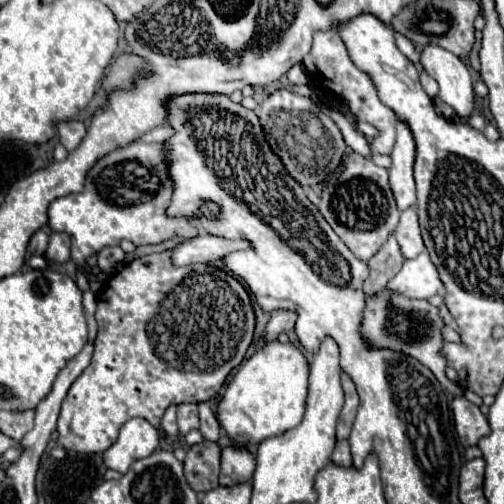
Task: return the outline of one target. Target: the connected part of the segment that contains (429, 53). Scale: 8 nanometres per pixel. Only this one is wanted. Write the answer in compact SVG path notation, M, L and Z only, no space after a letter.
M427 45L421 53L425 71L439 83L439 99L455 109L455 113L467 119L475 107L475 93L469 69L465 63L437 45Z

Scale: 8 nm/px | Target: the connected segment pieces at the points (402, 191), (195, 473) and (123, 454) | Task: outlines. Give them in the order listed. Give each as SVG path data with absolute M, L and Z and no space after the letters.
M397 123L397 143L391 153L393 165L389 169L389 185L393 189L397 207L403 211L417 203L413 163L415 163L415 141L405 123Z
M201 441L189 447L185 457L185 479L197 493L207 493L219 485L221 447L213 441Z
M135 417L129 419L121 431L117 441L103 453L103 461L109 469L119 473L127 473L133 461L149 457L159 447L159 431L149 421Z

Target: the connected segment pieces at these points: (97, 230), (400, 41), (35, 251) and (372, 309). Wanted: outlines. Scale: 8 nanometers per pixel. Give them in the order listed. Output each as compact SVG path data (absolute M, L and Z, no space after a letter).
M129 143L125 147L117 147L115 151L103 155L85 177L85 189L81 193L71 193L65 197L55 199L49 209L49 227L51 231L61 231L71 237L71 259L77 265L83 265L87 257L99 253L103 247L119 245L123 239L129 239L133 245L153 245L173 239L175 235L191 239L199 233L199 229L187 221L187 219L171 219L165 215L165 209L169 205L173 183L167 175L167 163L165 163L165 151L163 143Z
M395 31L395 40L398 49L407 56L413 63L420 62L420 54L417 53L415 47L406 37Z
M39 229L37 233L33 233L33 237L31 237L29 245L27 245L27 251L29 251L31 255L43 255L45 249L47 249L47 243L49 243L47 233Z
M385 289L377 297L367 299L367 307L363 313L363 323L361 323L361 335L367 339L371 347L389 347L415 357L419 363L423 363L427 369L433 371L433 375L441 381L441 387L447 393L451 393L453 397L461 397L463 389L445 377L447 361L439 355L439 349L443 345L441 327L443 327L443 321L437 313L437 307L433 307L429 301L407 299L399 293Z

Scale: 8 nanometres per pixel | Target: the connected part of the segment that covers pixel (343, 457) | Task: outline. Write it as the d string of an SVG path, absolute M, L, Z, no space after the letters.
M337 441L331 461L335 465L341 465L341 467L349 467L351 465L351 453L349 453L349 443L347 441Z

